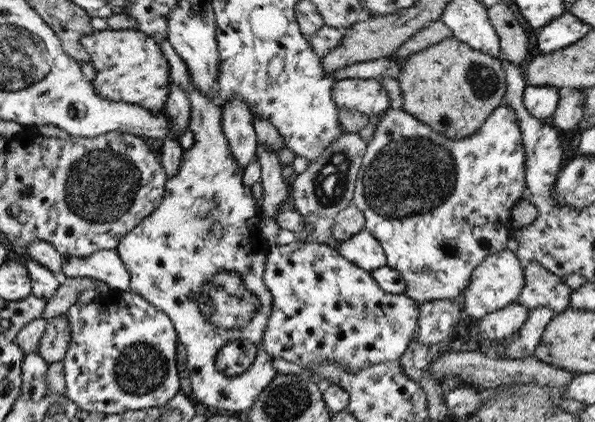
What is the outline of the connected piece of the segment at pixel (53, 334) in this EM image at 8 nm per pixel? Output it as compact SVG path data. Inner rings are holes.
M64 314L58 315L46 321L46 327L37 341L34 352L47 364L62 361L68 349L69 340L70 324L66 321Z

